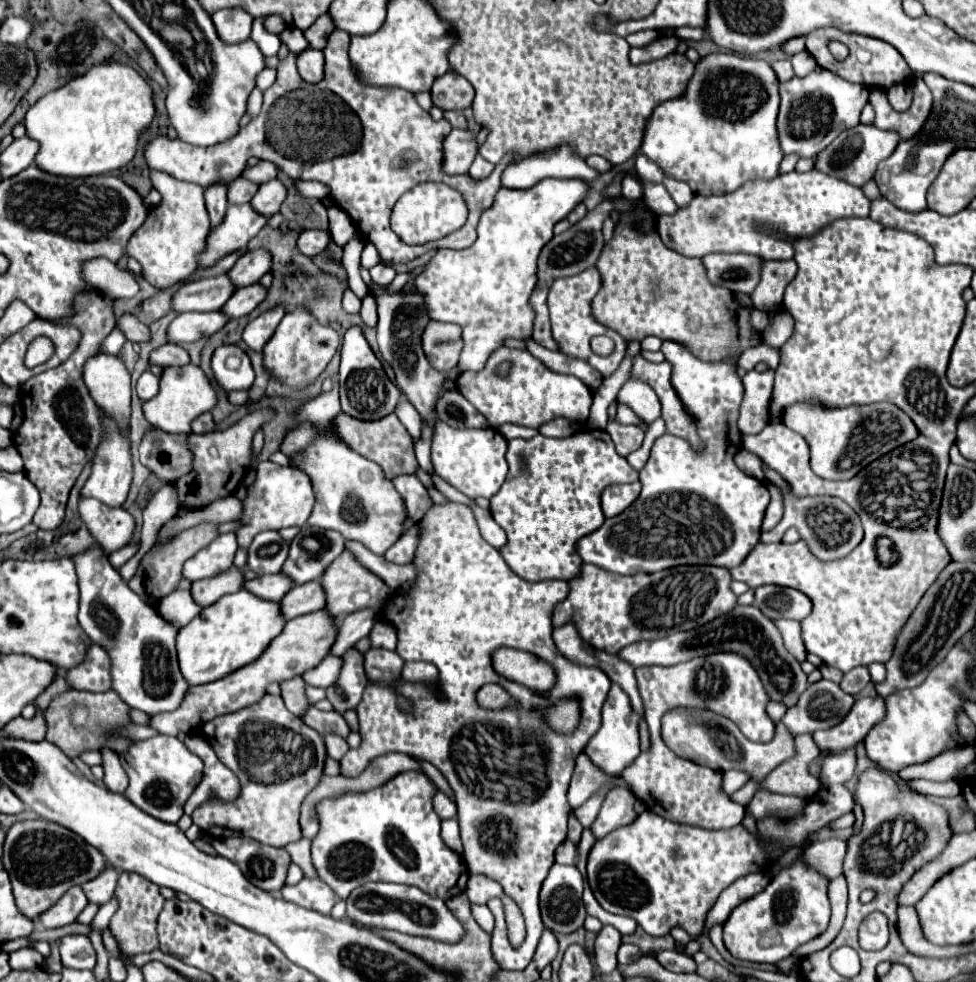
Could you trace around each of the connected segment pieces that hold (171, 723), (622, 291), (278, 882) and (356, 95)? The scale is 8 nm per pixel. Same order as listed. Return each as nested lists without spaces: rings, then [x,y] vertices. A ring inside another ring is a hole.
[[[326,610],[292,618],[286,622],[284,632],[276,640],[272,640],[272,644],[266,648],[264,656],[258,662],[252,662],[228,674],[224,680],[194,686],[192,692],[188,694],[188,700],[184,700],[184,704],[176,712],[164,712],[160,716],[152,716],[150,726],[156,728],[160,734],[168,734],[168,736],[178,736],[180,732],[190,734],[200,730],[202,722],[210,722],[216,716],[236,712],[248,704],[254,704],[266,694],[266,686],[270,682],[280,684],[282,680],[290,680],[292,676],[302,676],[306,670],[320,664],[320,660],[328,656],[336,640],[336,634],[338,634],[338,628],[334,624],[334,618]]]
[[[634,212],[620,214],[620,220],[618,220],[618,224],[616,224],[616,228],[614,228],[614,236],[612,236],[612,240],[604,246],[604,250],[602,250],[602,254],[600,254],[598,262],[596,262],[596,268],[598,268],[600,278],[602,278],[602,286],[600,286],[600,290],[598,290],[598,294],[596,294],[594,302],[592,302],[592,310],[594,310],[596,320],[600,320],[604,326],[616,330],[626,342],[632,342],[632,340],[642,342],[646,336],[656,336],[656,338],[660,338],[660,340],[672,340],[672,342],[678,342],[678,344],[686,346],[696,358],[700,358],[700,360],[704,360],[704,362],[722,362],[722,360],[728,360],[728,358],[738,360],[744,350],[762,344],[762,334],[760,334],[758,330],[754,330],[752,324],[750,324],[750,312],[752,312],[752,310],[746,308],[746,306],[742,306],[742,304],[734,298],[734,292],[732,292],[732,290],[714,286],[714,284],[708,280],[706,268],[704,268],[704,264],[702,264],[700,258],[686,258],[686,256],[676,254],[674,250],[670,250],[670,248],[664,246],[664,242],[660,240],[660,236],[658,236],[658,232],[656,232],[654,228],[652,228],[652,230],[642,230],[642,228],[638,228],[636,224],[638,224],[638,218],[634,216]]]
[[[214,838],[214,850],[240,866],[244,876],[258,888],[272,892],[286,882],[290,856],[284,848],[272,848],[248,838]]]
[[[336,30],[332,32],[332,38],[328,38],[328,46],[324,48],[326,54],[326,76],[322,82],[318,84],[308,84],[300,78],[298,70],[296,70],[296,54],[288,54],[280,66],[278,66],[278,78],[274,82],[272,88],[268,88],[264,92],[264,104],[262,104],[262,112],[250,120],[248,126],[240,128],[240,132],[232,138],[226,140],[224,144],[216,144],[216,148],[192,148],[190,144],[184,144],[180,140],[170,140],[168,136],[158,136],[156,140],[152,140],[146,150],[146,162],[152,170],[160,170],[170,174],[176,180],[182,182],[192,182],[192,184],[200,184],[202,188],[208,188],[212,184],[230,184],[234,182],[238,176],[242,176],[248,158],[256,156],[260,160],[272,160],[280,170],[284,170],[290,178],[294,180],[316,180],[316,182],[324,182],[332,188],[332,200],[338,208],[346,210],[354,222],[354,226],[358,228],[358,232],[362,234],[364,240],[370,240],[376,244],[380,256],[384,262],[410,262],[430,250],[438,250],[438,248],[454,248],[454,250],[462,250],[474,244],[476,240],[476,224],[480,220],[480,214],[484,210],[488,210],[494,202],[496,192],[500,190],[500,176],[504,172],[504,168],[512,162],[512,152],[506,154],[500,164],[494,168],[494,172],[488,178],[480,178],[480,180],[472,180],[468,174],[446,174],[442,170],[442,160],[444,160],[444,152],[442,152],[442,140],[450,134],[452,126],[448,120],[432,120],[432,116],[420,108],[420,104],[416,102],[414,94],[402,88],[392,88],[392,86],[372,86],[362,82],[354,68],[352,62],[348,58],[348,48],[350,48],[350,34],[344,30]],[[422,164],[424,164],[424,182],[444,182],[452,188],[458,188],[458,192],[464,196],[466,204],[468,204],[468,222],[464,228],[452,232],[452,236],[440,238],[436,242],[426,242],[420,246],[408,246],[404,242],[400,242],[400,238],[392,232],[390,228],[390,212],[394,208],[394,202],[408,192],[408,188],[414,188],[416,184],[422,182]]]

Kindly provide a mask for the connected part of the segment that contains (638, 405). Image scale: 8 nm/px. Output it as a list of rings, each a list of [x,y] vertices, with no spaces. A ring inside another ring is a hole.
[[[630,378],[620,388],[618,400],[626,402],[646,424],[652,424],[660,416],[660,400],[644,380]]]

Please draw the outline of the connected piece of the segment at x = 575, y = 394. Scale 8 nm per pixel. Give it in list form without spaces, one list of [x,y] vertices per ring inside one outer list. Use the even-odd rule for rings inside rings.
[[[498,348],[484,368],[484,372],[462,372],[458,376],[458,390],[468,402],[472,402],[478,412],[482,412],[490,428],[500,428],[502,424],[518,424],[528,428],[540,428],[540,424],[564,416],[570,420],[584,420],[590,414],[592,392],[590,388],[570,374],[558,374],[546,368],[530,352],[514,348]],[[500,362],[510,362],[512,370],[506,378],[494,374]]]

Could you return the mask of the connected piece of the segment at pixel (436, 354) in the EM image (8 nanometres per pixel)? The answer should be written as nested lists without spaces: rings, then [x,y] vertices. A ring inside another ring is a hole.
[[[428,324],[422,334],[422,348],[434,368],[448,370],[458,364],[462,352],[462,336],[456,324]]]

